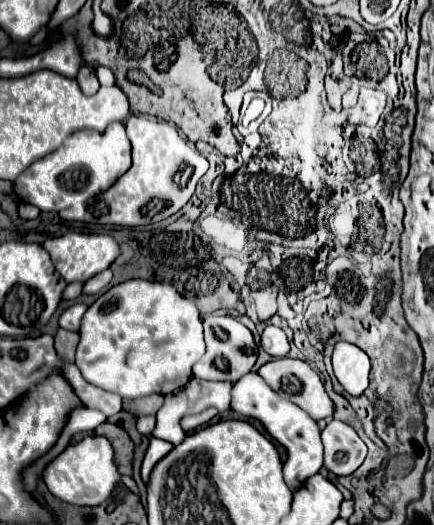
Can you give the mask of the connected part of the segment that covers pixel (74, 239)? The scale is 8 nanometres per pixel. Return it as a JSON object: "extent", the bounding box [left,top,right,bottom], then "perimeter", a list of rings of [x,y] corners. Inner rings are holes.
{"extent":[44,231,120,281],"perimeter":[[[70,231],[66,235],[60,235],[60,237],[48,237],[44,241],[44,247],[46,251],[50,253],[54,265],[56,265],[56,271],[68,281],[88,281],[90,277],[94,277],[96,273],[108,269],[116,257],[120,255],[120,245],[118,241],[112,237],[112,235],[106,235],[106,233],[76,233],[76,231]]]}

